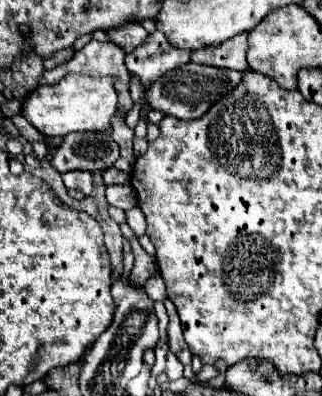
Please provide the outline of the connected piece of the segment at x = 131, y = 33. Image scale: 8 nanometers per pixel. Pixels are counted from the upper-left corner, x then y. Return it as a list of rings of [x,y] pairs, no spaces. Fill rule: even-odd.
[[[130,21],[130,23],[124,23],[120,27],[114,27],[114,29],[108,29],[106,31],[108,39],[114,41],[114,43],[120,43],[120,47],[124,47],[124,51],[132,51],[132,47],[138,47],[140,43],[144,43],[144,39],[148,37],[146,29],[136,23],[136,21]]]

